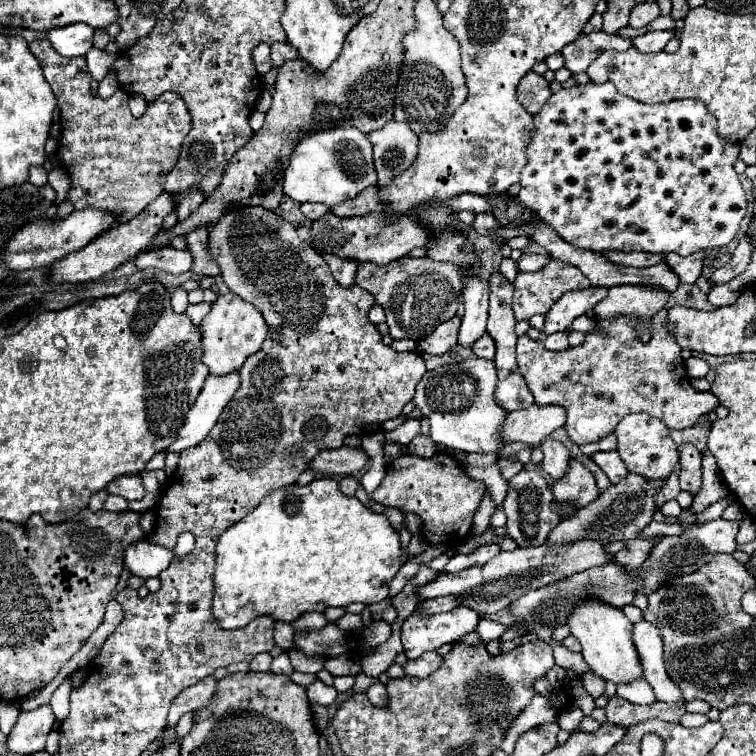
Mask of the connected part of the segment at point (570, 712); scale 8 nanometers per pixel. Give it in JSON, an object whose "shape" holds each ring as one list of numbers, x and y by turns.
{"shape":[[567,707,563,711,559,711,559,727,561,729,567,729,569,733,575,733,579,731,579,721,583,717,583,711,579,707]]}

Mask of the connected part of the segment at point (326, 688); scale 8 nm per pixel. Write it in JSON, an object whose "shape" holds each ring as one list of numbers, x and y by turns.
{"shape":[[315,681,307,687,307,695,311,703,319,703,319,705,331,705,337,697,337,689,333,685,325,685,323,681]]}

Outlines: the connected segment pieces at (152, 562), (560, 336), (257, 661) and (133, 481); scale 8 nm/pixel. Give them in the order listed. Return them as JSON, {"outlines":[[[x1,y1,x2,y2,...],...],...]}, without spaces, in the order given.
{"outlines":[[[137,541,127,547,123,563,131,575,149,579,149,577,159,577,159,573,169,567,171,559,173,553,169,549,147,541]],[[561,331,551,333,551,335,547,335,547,339,543,341,543,345,545,345,547,349,551,349,551,351,567,349,567,347,569,347,569,343,567,343,567,333,561,333]],[[259,653,251,661,251,671,269,671,271,665,271,655,269,653]],[[121,475,119,479,115,479,115,483,109,483,107,485,107,493,121,495,127,501,141,499,145,495,143,485,141,485,141,479,137,475]]]}

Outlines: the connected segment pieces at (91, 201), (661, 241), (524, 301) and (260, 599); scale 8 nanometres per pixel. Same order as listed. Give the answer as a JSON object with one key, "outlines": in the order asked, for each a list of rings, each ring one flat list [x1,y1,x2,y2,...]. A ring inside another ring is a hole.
{"outlines":[[[47,39,29,43,29,49,41,63,43,75,51,85,57,97,57,107,61,111,61,139,57,149,57,161,59,167,71,179,71,187,67,191,65,201,69,201,75,211,91,207,91,209,103,209,113,213,115,223,111,227,129,221,131,215,141,213,155,197,159,197,165,191,165,177,175,167,181,153,181,143,191,129,191,117,185,101,181,99,181,95,167,91,161,93,155,101,151,101,141,117,133,117,127,105,129,95,123,89,117,89,117,93,109,99,101,99,93,95,89,87,85,57,73,57,73,59,59,57,55,51,51,51,51,43]],[[587,83,587,85,563,87,561,91,549,97,549,101,541,107,537,115,533,115,533,133,527,143,525,155,527,155,527,165,521,171,521,183,519,183,521,203,525,203,525,207,535,211,543,223,551,225,559,233,559,237,573,243,575,247,589,249,595,253,611,249,611,251,645,251,645,253,661,253,661,255,673,251,679,255,691,255,707,247,721,247,735,237,747,209,745,191,741,187,739,175,733,171,733,163,739,157,739,145,729,143,717,135,715,117,697,99,677,99,671,103,647,105,621,95,613,83,603,83,603,85]],[[551,259,543,269,535,271,535,273,519,273,517,279,513,281,515,285,515,293,513,293,513,311,515,311,515,319,531,319,537,313,547,313,551,309,551,305,555,303,555,299,559,299,563,293,567,291,575,291,575,289,585,289,591,287,589,279,575,269,573,265,561,263,557,259]],[[317,477,313,479,309,485,299,487,299,485,289,485,285,489,275,491,273,495,269,495,267,499,263,499,243,521,235,523,233,527,229,527,217,543,217,569,215,569,215,595,213,595,213,617,217,619,221,629,241,629,245,627,249,621,253,621,259,615,271,615,275,621,295,621,301,613,307,611,323,611,325,607,347,607,349,603,365,603,365,605,373,605,383,601,385,597,389,597,389,585,391,579,395,577,395,573,401,569,401,555,403,555,403,547,401,547,401,539,397,529,389,523,389,517,385,517,383,513,375,513,371,509,367,509,357,497,347,497,339,491,339,485,333,477]]]}

